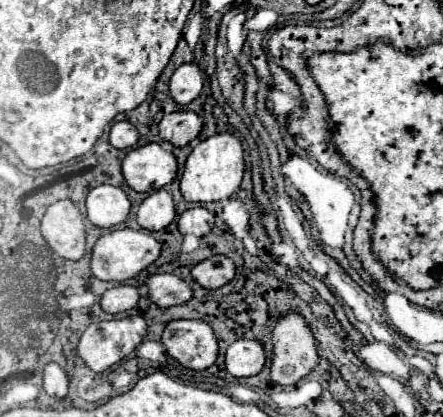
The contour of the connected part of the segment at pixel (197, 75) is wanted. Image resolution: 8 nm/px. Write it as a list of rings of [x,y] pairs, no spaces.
[[[187,63],[181,65],[169,81],[169,93],[173,97],[175,103],[179,105],[187,105],[191,103],[203,89],[203,77],[201,71],[195,63]]]

